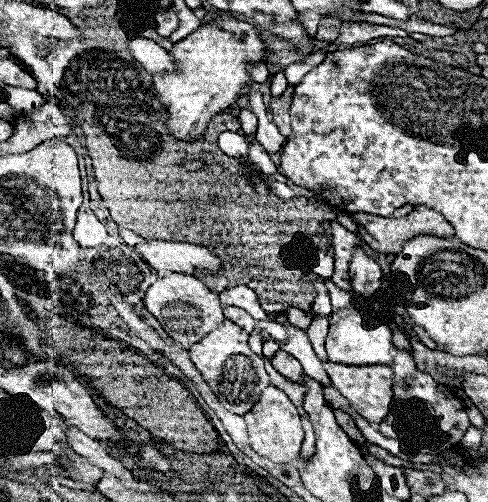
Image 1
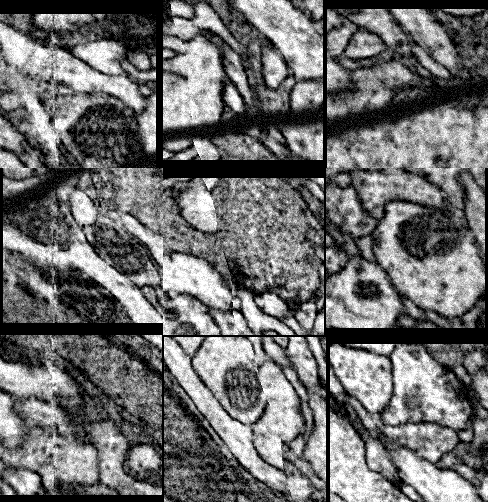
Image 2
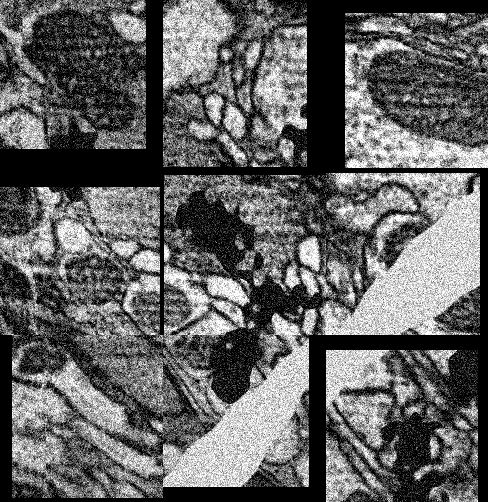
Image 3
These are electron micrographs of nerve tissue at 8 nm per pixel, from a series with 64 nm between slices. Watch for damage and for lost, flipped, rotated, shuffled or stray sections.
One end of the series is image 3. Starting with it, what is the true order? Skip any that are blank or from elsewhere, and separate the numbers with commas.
3, 1, 2

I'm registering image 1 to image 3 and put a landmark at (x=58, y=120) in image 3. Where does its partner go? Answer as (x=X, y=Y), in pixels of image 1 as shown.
(x=91, y=155)

